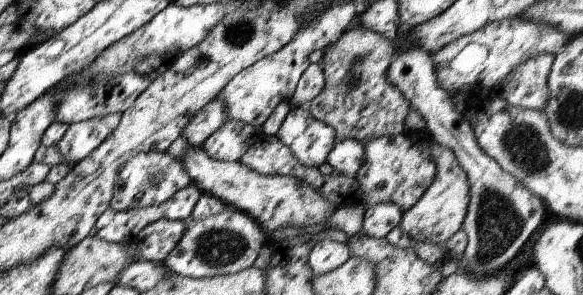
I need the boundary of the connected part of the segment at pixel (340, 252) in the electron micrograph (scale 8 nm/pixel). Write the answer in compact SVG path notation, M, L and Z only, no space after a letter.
M325 238L311 248L309 263L314 276L322 276L342 266L349 258L350 248L347 244Z

